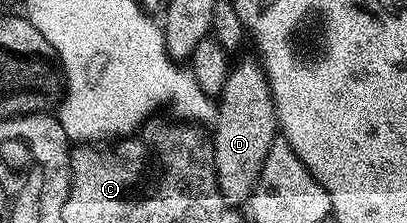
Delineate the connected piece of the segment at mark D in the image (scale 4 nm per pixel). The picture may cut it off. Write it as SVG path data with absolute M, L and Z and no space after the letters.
M243 59L232 66L227 73L227 80L223 86L223 94L218 96L219 116L215 119L213 142L215 145L215 176L219 191L232 205L243 205L250 200L255 192L261 169L265 165L265 157L277 137L277 120L275 118L275 102L271 96L271 82L262 62Z

